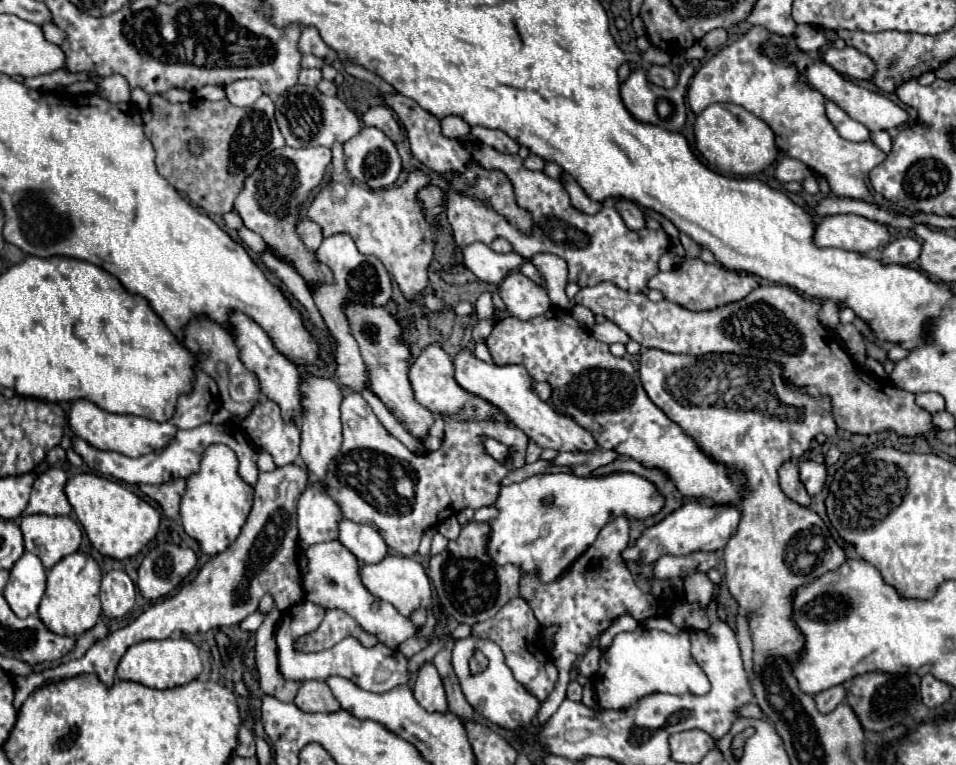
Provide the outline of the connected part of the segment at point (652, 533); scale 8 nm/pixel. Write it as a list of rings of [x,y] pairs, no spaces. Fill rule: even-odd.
[[[686,503],[684,507],[670,513],[666,519],[662,519],[660,523],[656,523],[652,527],[646,527],[642,531],[642,535],[636,539],[636,543],[624,551],[624,559],[634,561],[636,565],[650,565],[650,563],[656,563],[662,555],[690,555],[694,551],[722,551],[726,547],[726,543],[730,541],[730,537],[736,533],[738,521],[740,521],[740,511],[732,505]]]

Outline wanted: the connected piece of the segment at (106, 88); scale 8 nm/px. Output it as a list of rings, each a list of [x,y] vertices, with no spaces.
[[[114,74],[102,79],[98,93],[112,103],[130,101],[130,85],[122,75]]]

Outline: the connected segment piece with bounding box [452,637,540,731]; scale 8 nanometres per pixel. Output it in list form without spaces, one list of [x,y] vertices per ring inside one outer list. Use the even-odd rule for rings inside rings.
[[[476,637],[458,639],[454,643],[454,649],[452,649],[452,667],[454,667],[454,673],[456,673],[458,681],[460,681],[462,693],[466,695],[466,701],[474,707],[476,713],[480,713],[482,717],[490,719],[498,727],[514,731],[514,729],[530,723],[532,717],[538,713],[540,703],[536,699],[532,699],[532,695],[528,695],[528,691],[512,677],[512,671],[504,663],[502,649],[496,643],[492,643],[492,641],[476,641]],[[474,649],[480,649],[488,657],[488,667],[484,671],[476,673],[476,675],[470,673],[470,667],[468,667],[468,659],[472,657]]]

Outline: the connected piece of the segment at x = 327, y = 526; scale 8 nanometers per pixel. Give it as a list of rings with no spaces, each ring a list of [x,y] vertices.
[[[320,483],[312,485],[312,489],[306,489],[298,499],[300,547],[336,539],[336,523],[340,519],[340,507],[324,493]]]

